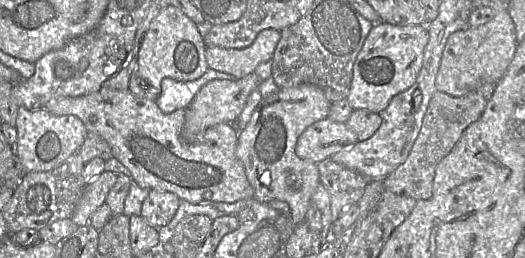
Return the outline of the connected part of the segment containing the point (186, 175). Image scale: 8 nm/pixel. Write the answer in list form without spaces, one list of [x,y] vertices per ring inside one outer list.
[[[104,86],[96,91],[86,95],[76,96],[76,97],[59,97],[49,101],[44,108],[46,108],[50,113],[54,115],[75,115],[77,116],[85,125],[88,132],[95,133],[102,137],[110,146],[113,157],[120,161],[131,173],[131,178],[134,180],[141,188],[146,190],[157,190],[157,191],[168,191],[176,194],[180,200],[185,200],[194,204],[206,204],[206,203],[217,203],[226,202],[234,203],[240,200],[247,200],[254,198],[254,188],[250,184],[244,165],[236,156],[236,147],[238,143],[239,130],[234,123],[220,123],[215,126],[208,128],[202,135],[200,139],[195,142],[185,141],[181,134],[185,121],[185,109],[178,109],[171,113],[163,113],[156,102],[139,96],[127,90],[114,90],[109,88],[104,88]]]

